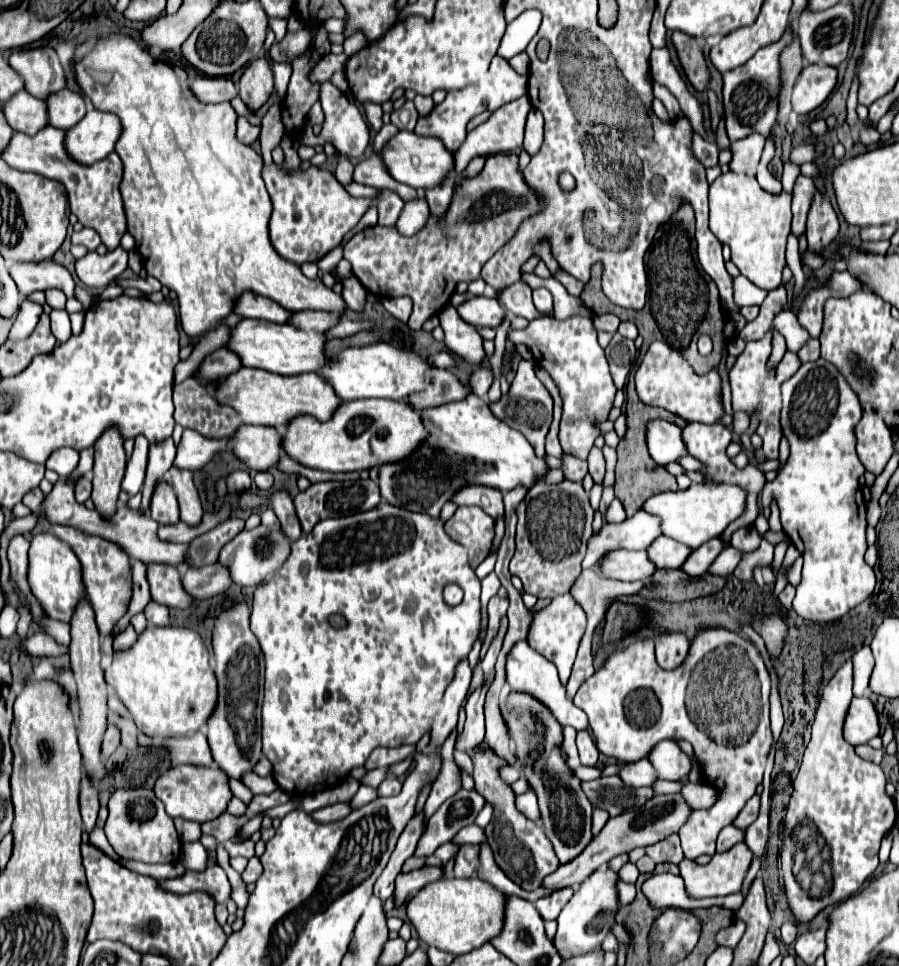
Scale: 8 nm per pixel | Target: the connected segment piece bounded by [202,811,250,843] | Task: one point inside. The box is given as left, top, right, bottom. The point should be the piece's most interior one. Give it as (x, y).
(224, 827)

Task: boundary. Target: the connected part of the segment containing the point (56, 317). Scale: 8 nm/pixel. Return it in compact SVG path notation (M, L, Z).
M52 311L50 319L52 319L52 333L58 339L58 343L68 341L68 337L72 335L72 331L70 331L70 315L66 311Z

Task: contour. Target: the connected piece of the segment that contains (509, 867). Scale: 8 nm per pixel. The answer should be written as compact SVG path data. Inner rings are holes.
M480 743L474 749L466 751L474 763L474 781L476 781L476 791L480 795L486 797L486 803L490 803L494 807L494 815L492 821L486 827L486 839L494 851L494 859L498 863L498 867L514 881L518 883L522 889L526 891L534 891L540 887L542 879L550 873L554 873L558 869L558 861L556 861L556 853L552 853L552 843L548 841L548 837L542 833L540 827L534 825L534 821L530 821L522 811L516 809L514 799L516 793L512 791L510 783L504 781L500 777L500 769L508 767L508 761L502 759L500 755L496 755L496 751L486 745Z

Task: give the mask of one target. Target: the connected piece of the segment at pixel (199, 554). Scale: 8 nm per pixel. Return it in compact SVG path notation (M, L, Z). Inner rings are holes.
M234 517L234 519L228 519L228 521L220 523L212 531L196 537L190 543L190 565L192 567L202 567L202 565L216 563L216 557L218 557L220 549L228 541L232 541L232 537L236 537L242 529L244 529L244 519Z

